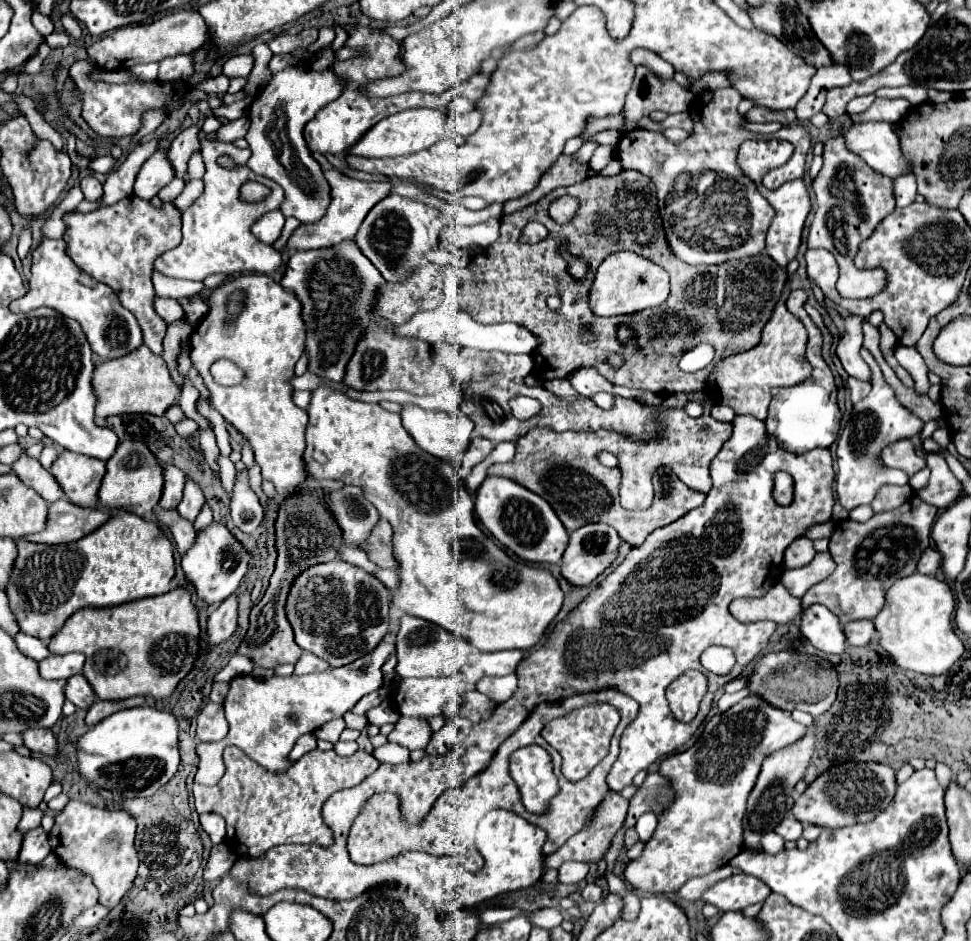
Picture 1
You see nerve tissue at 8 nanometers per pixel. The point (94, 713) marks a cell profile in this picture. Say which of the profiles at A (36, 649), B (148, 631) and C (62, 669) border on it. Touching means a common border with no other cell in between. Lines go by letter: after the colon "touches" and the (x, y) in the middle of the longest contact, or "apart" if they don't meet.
A: apart
B: touches (121, 698)
C: apart

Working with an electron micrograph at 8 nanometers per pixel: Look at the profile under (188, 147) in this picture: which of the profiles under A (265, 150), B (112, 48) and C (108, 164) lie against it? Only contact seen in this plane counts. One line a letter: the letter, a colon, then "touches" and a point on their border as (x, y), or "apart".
A: apart
B: apart
C: apart

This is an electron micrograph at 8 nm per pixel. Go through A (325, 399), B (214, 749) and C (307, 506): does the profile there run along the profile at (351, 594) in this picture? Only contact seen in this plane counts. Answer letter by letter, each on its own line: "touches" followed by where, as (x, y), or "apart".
A: touches (389, 610)
B: touches (364, 655)
C: touches (289, 596)

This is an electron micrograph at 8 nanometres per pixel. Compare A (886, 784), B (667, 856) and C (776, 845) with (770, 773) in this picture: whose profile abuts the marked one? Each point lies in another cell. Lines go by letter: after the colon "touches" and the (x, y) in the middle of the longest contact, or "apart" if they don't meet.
A: touches (792, 805)
B: touches (756, 781)
C: touches (761, 836)

